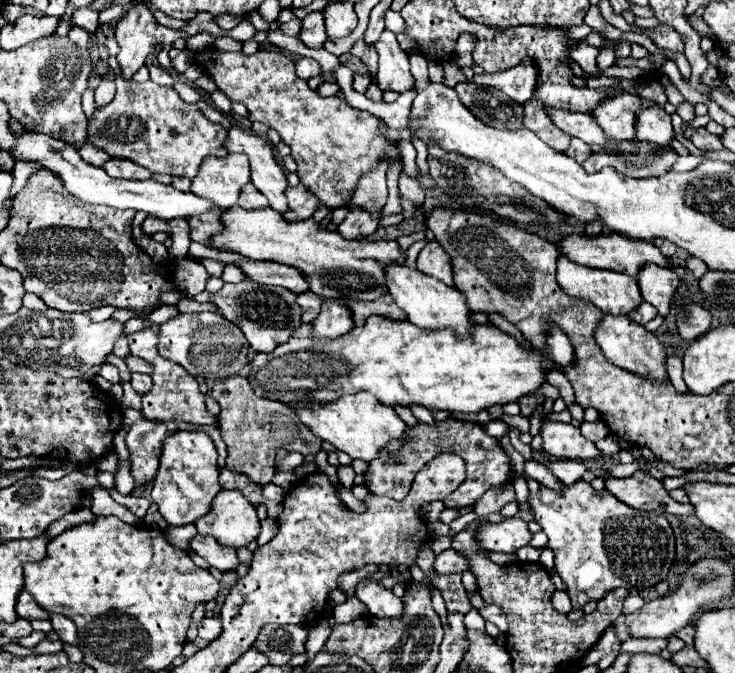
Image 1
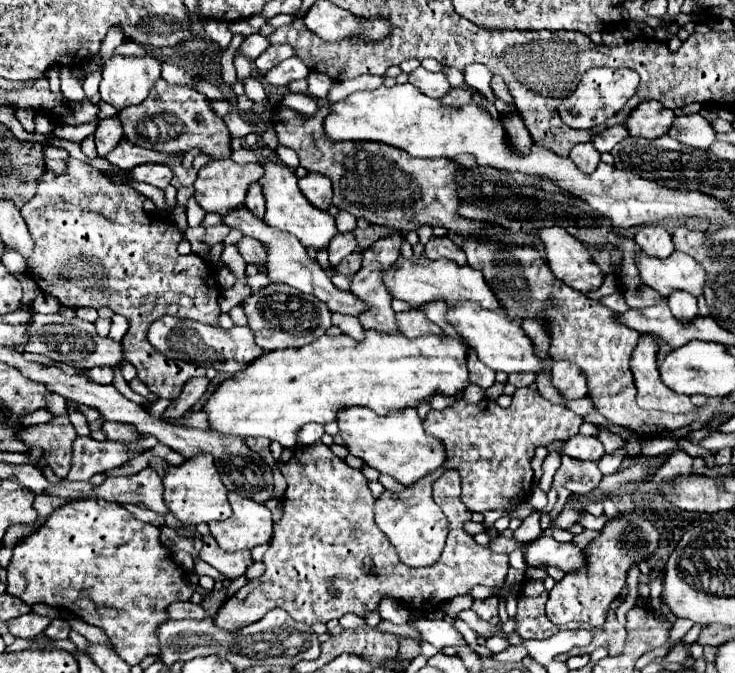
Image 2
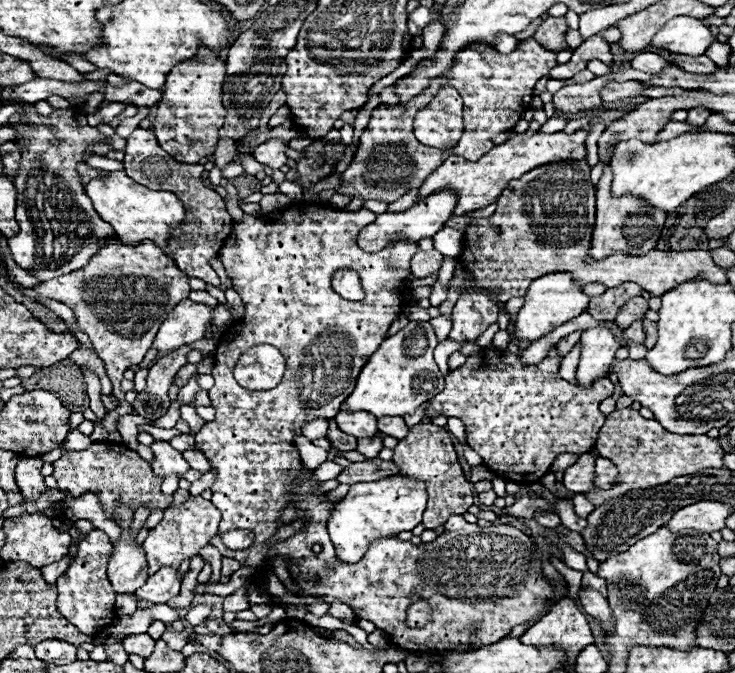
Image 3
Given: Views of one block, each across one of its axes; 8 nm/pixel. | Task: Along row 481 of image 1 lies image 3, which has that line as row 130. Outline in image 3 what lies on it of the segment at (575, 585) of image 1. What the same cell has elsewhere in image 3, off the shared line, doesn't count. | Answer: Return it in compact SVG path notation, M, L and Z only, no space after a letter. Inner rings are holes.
M578 130L574 134L562 134L562 132L532 134L528 138L524 138L524 136L510 138L504 144L494 146L488 154L484 154L476 162L464 160L462 156L448 156L444 160L444 164L440 168L436 168L436 172L432 172L432 176L428 176L428 180L420 186L418 200L432 196L432 192L452 190L456 194L456 208L452 212L452 218L470 214L474 210L480 210L480 208L492 204L510 180L520 178L522 174L526 174L538 166L558 162L558 160L570 160L570 158L580 160L580 158L584 158L586 156L584 144L586 144L586 130Z

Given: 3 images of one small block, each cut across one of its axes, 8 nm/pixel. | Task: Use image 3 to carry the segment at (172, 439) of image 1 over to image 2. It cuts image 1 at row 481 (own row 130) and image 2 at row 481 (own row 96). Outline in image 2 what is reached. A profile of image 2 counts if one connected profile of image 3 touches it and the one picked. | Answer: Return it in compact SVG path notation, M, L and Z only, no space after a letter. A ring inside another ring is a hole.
M210 454L192 456L184 460L180 466L168 466L162 478L162 486L164 486L164 504L186 526L196 526L202 522L208 524L212 520L226 520L232 514L226 498L228 490L222 484L214 458Z

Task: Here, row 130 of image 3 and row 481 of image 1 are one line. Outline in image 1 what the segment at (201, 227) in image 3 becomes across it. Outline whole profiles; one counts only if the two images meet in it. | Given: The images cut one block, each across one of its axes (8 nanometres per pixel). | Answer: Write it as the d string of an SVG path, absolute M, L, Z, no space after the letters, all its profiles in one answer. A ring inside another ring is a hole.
M142 420L130 428L126 444L132 460L134 488L146 486L154 480L166 434L168 434L166 426L162 422L152 422L152 420Z

